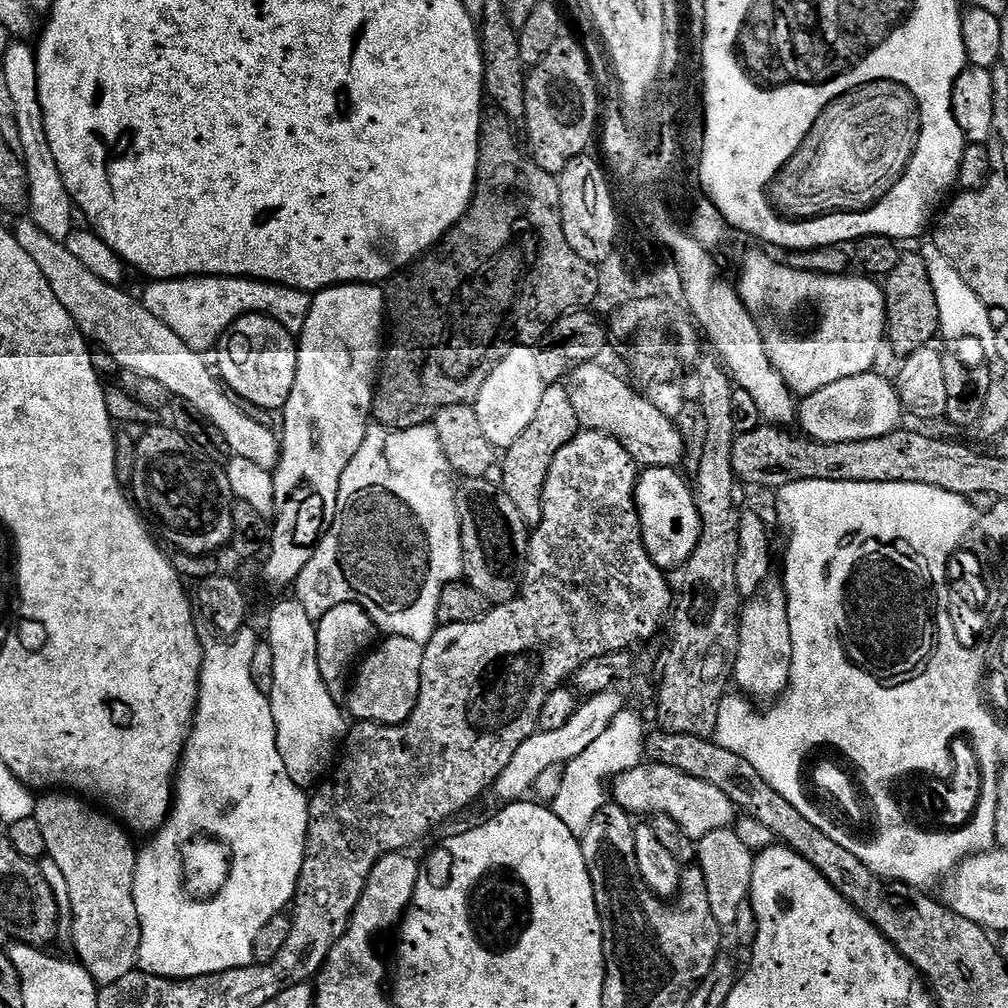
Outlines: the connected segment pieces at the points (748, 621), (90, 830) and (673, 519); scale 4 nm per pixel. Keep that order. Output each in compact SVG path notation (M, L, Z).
M772 578L765 583L755 596L743 601L740 610L740 637L738 638L738 658L734 684L745 697L753 701L772 700L783 697L792 669L794 646L790 638L790 618L788 599L783 583Z
M76 794L41 795L37 799L34 815L46 837L47 859L52 860L54 866L62 870L62 878L66 878L66 890L70 898L67 911L72 915L75 959L92 975L97 985L113 984L118 982L118 978L126 978L126 974L137 971L142 942L138 906L134 906L134 870L138 848L132 845L133 837L107 811L93 806Z
M646 468L639 473L636 481L636 509L640 515L640 533L644 539L644 549L659 568L671 570L682 566L694 554L700 537L700 519L694 506L689 481L679 476L676 468Z

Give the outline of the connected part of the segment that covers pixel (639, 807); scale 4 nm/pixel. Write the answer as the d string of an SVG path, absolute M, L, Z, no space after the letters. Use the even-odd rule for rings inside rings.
M642 762L637 768L617 776L611 781L610 796L629 814L666 814L697 842L706 834L714 834L714 830L732 828L738 815L737 808L730 798L726 798L726 794L722 794L722 790L718 790L718 786L710 786L710 782L702 782L702 778L690 778L690 774L682 774L670 766L651 762Z

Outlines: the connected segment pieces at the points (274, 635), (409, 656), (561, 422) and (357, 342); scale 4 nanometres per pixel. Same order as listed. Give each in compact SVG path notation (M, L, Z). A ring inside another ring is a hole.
M289 598L273 606L268 616L266 643L274 650L274 690L270 699L278 754L282 754L282 762L286 762L286 774L290 774L297 786L308 790L319 785L333 767L346 732L346 716L330 690L326 690L326 682L322 682L318 670L316 621L306 614L299 600Z
M388 636L382 640L359 661L351 677L346 693L346 712L353 721L400 724L410 718L420 697L424 645L401 636Z
M563 383L549 384L542 394L538 412L526 430L515 439L514 444L503 453L499 465L498 477L504 492L514 502L518 514L528 523L529 529L536 528L542 522L542 502L546 474L550 474L550 462L554 462L554 454L566 446L581 431L578 414L574 414L574 406L570 406L570 394Z
M337 284L335 288L321 288L312 296L310 314L296 345L298 370L294 374L294 390L290 390L290 398L282 409L284 436L282 432L279 437L280 460L272 472L276 506L266 545L268 561L264 564L264 580L272 588L295 585L300 572L306 570L306 562L310 562L320 537L334 522L342 474L346 474L350 458L358 454L358 446L362 446L374 416L374 393L382 363L380 335L383 332L385 335L386 305L380 284Z

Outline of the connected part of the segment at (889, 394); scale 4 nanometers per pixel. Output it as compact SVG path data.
M873 370L854 374L854 378L842 378L842 382L822 386L822 390L803 397L798 406L799 431L818 442L858 442L866 438L882 438L897 431L901 427L900 419L905 419L906 413L895 383L878 373Z

